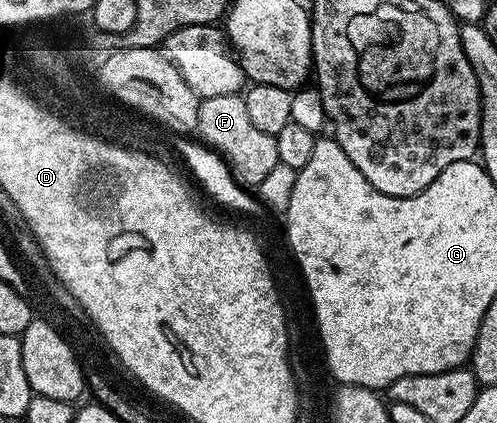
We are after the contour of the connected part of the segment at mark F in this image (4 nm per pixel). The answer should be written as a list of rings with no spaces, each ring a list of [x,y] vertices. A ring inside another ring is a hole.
[[[243,94],[206,97],[198,105],[195,134],[199,142],[211,148],[228,164],[229,171],[243,188],[258,189],[262,181],[280,164],[276,137],[262,133],[253,125]]]

